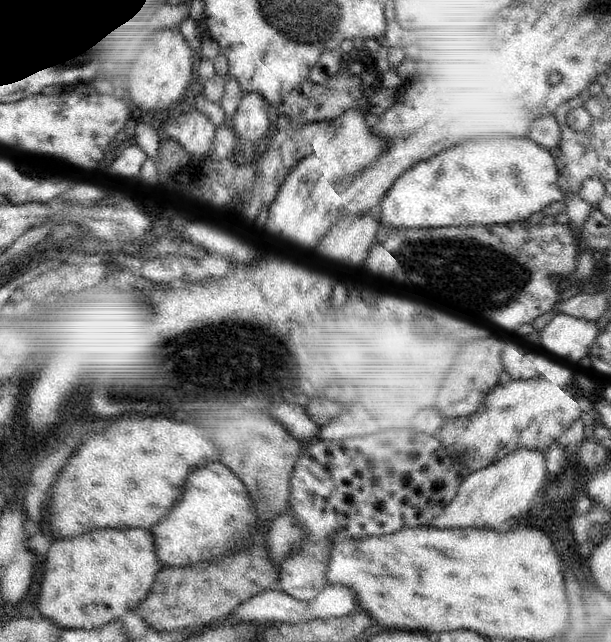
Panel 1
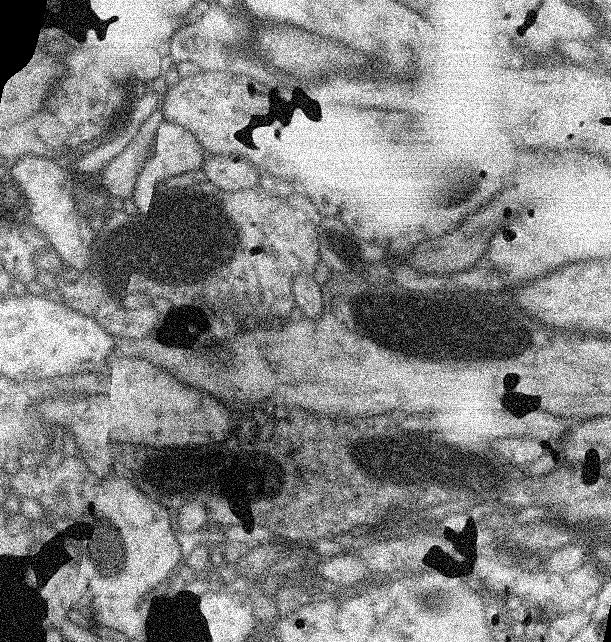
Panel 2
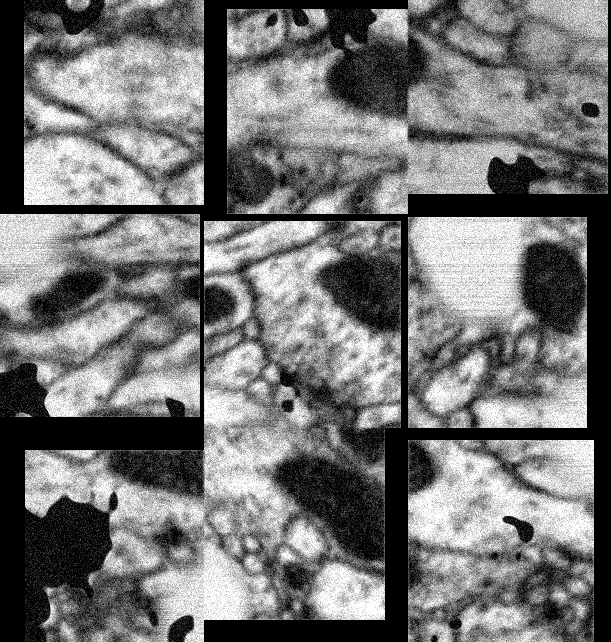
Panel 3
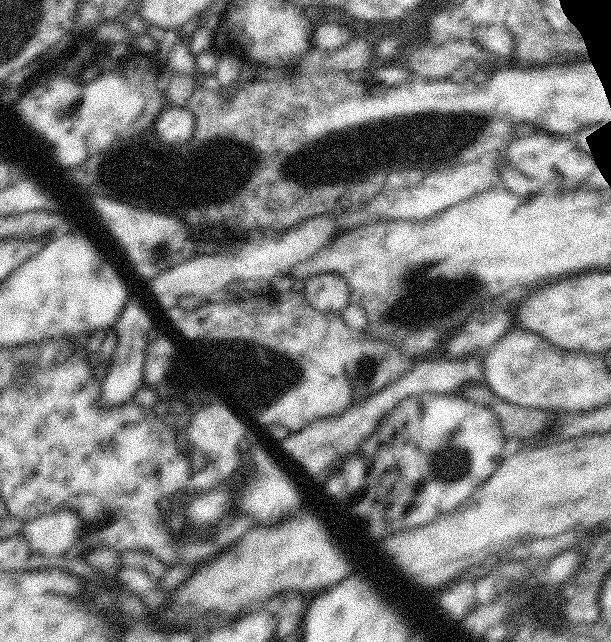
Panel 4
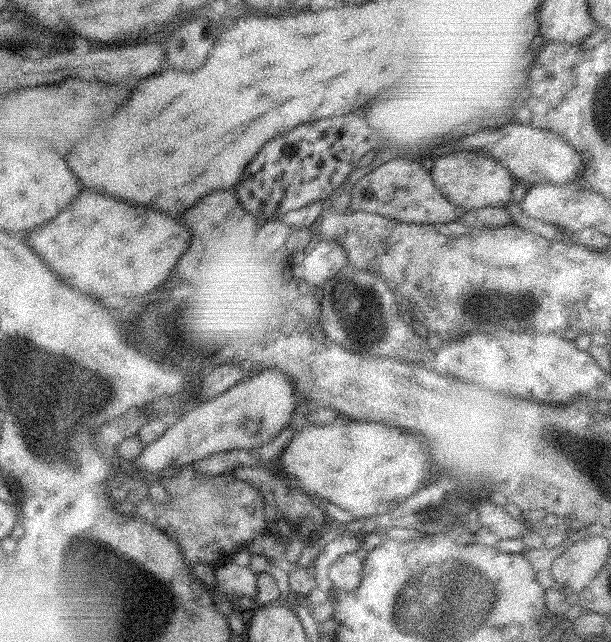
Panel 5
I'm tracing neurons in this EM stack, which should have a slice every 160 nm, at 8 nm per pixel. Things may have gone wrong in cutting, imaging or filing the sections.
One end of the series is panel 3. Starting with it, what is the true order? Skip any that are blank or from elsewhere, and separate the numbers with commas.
3, 4, 2, 1, 5

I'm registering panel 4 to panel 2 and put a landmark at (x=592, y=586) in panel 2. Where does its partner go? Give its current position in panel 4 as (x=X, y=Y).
(x=552, y=17)

